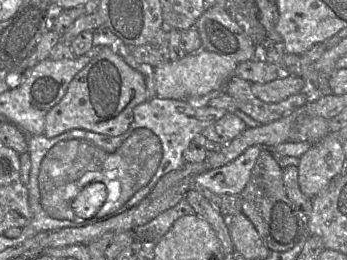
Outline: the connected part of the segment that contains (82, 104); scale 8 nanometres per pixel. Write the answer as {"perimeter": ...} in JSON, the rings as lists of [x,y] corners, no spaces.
{"perimeter":[[[103,46],[101,51],[71,80],[63,98],[45,116],[44,136],[54,138],[73,129],[88,130],[108,136],[119,136],[133,121],[133,108],[148,100],[144,76],[129,66],[115,48]]]}

